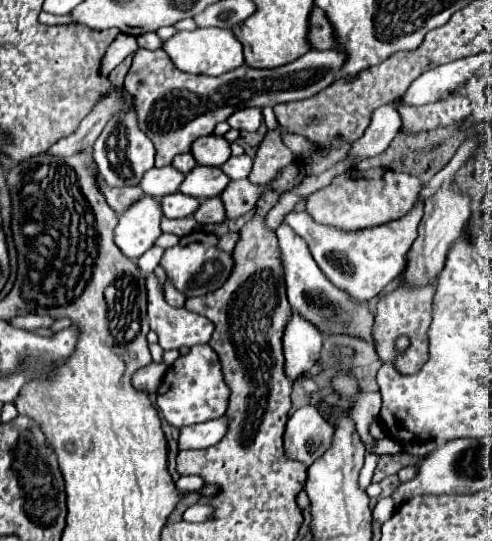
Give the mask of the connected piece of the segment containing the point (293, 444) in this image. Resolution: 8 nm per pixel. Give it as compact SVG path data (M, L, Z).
M298 408L286 422L284 452L292 460L312 464L330 446L334 426L316 408Z

